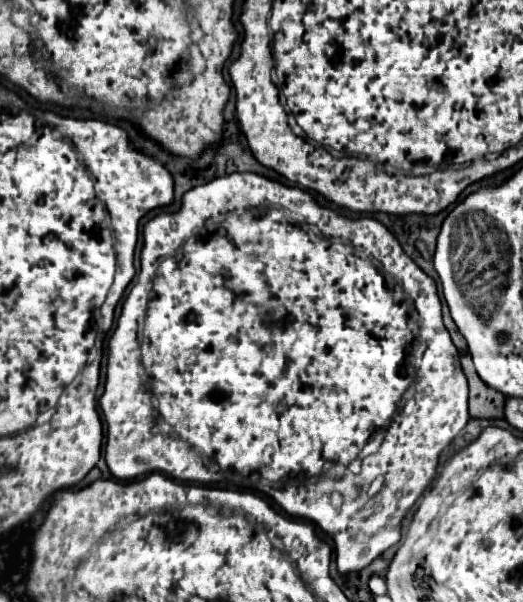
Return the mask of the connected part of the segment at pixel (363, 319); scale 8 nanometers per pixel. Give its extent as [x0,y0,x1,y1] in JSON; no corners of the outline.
[98,173,470,575]

